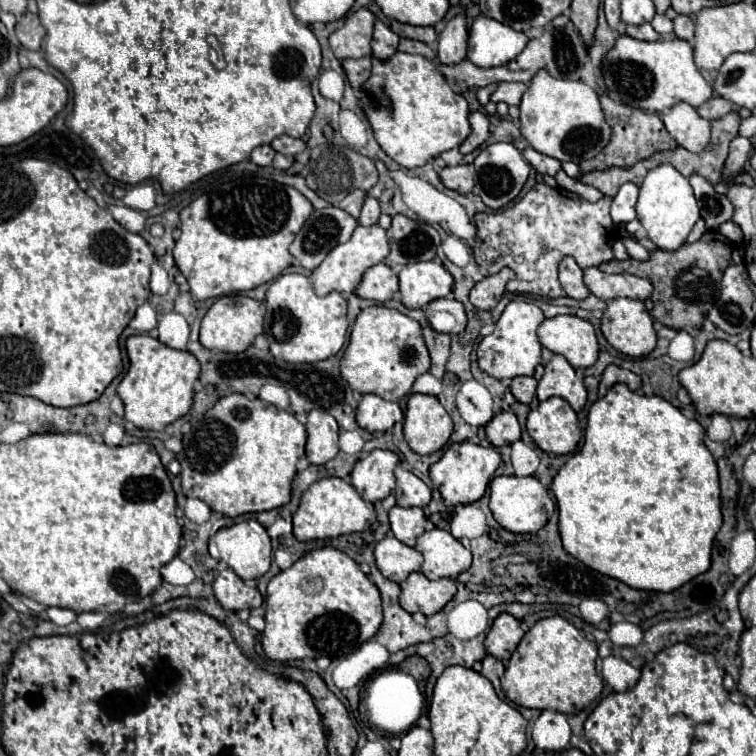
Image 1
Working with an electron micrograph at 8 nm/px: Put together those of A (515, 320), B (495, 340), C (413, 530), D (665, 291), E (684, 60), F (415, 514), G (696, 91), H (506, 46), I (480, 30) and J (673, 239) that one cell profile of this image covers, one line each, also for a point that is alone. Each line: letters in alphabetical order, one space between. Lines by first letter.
A B
C F
D
E G
H I
J

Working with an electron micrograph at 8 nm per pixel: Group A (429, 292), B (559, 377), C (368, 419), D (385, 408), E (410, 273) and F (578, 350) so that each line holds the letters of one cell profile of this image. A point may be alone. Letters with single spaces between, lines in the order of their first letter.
A E
B
C D
F

